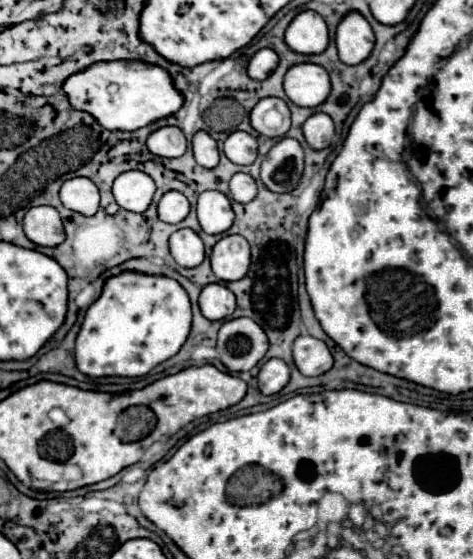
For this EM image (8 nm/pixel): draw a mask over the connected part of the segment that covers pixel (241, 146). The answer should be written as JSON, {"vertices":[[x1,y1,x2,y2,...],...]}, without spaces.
{"vertices":[[233,131,225,139,223,153,237,165,251,165,257,157,257,139,245,131]]}

